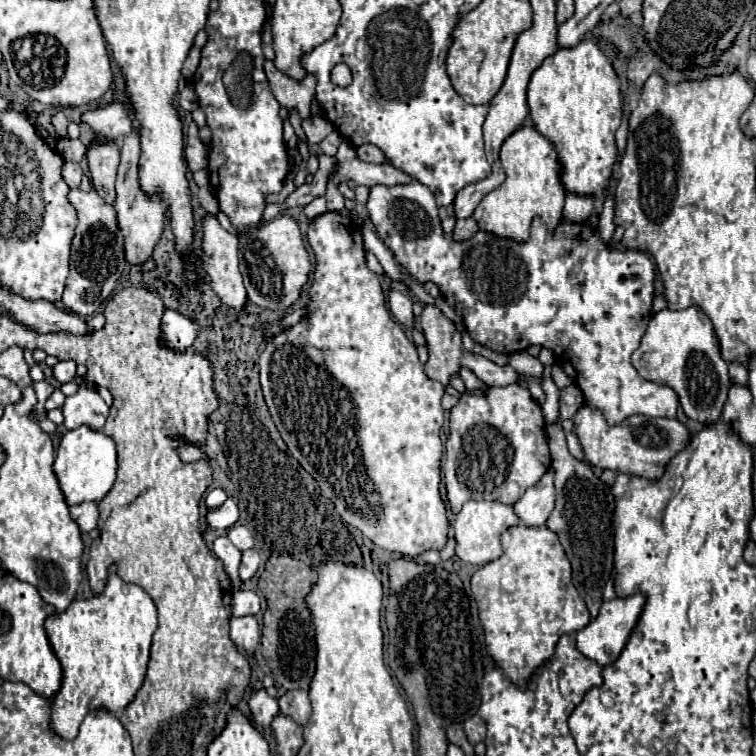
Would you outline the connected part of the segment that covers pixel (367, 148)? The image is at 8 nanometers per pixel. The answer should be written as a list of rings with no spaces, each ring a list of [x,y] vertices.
[[[362,144],[362,146],[358,146],[356,150],[358,150],[360,160],[364,160],[364,162],[372,162],[372,164],[382,164],[382,162],[386,162],[382,150],[380,150],[380,148],[374,148],[372,144]]]

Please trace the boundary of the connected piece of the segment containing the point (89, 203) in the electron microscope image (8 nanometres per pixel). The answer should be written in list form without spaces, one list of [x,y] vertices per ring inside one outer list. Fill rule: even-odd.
[[[70,190],[68,194],[72,206],[78,210],[78,226],[76,236],[72,240],[72,254],[70,254],[70,276],[62,294],[62,304],[66,310],[78,316],[90,316],[96,308],[110,296],[120,278],[126,260],[124,260],[124,238],[116,222],[116,210],[108,206],[98,192],[82,192]]]

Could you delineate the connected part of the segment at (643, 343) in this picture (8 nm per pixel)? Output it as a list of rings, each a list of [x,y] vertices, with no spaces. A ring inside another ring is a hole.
[[[690,306],[686,310],[676,310],[676,312],[662,310],[658,314],[654,314],[650,318],[650,324],[648,324],[642,340],[640,340],[640,346],[634,350],[632,364],[644,380],[650,380],[654,384],[666,384],[666,386],[674,388],[674,392],[678,394],[680,406],[690,420],[710,426],[710,424],[718,422],[722,416],[722,408],[726,404],[726,392],[730,390],[730,376],[728,376],[728,364],[720,356],[712,322],[702,320],[700,316],[702,316],[700,310],[694,306]]]

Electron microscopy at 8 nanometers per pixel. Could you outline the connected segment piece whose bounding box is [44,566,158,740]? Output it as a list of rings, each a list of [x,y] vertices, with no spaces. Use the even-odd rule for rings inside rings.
[[[114,566],[100,596],[76,600],[66,612],[46,620],[48,642],[62,666],[62,686],[50,704],[50,726],[58,736],[74,740],[88,712],[102,708],[116,714],[134,700],[146,676],[156,624],[152,598],[140,586],[122,582]]]

